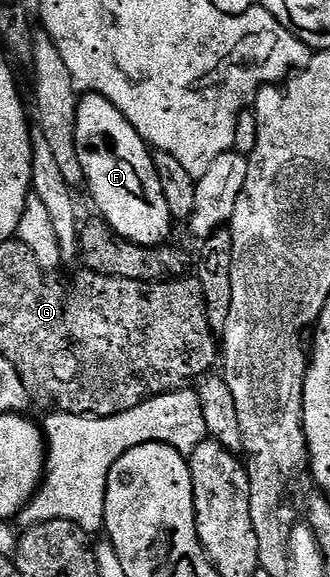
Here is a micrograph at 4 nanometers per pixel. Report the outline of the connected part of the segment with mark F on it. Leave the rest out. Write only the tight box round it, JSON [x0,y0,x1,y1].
[76,92,174,246]

